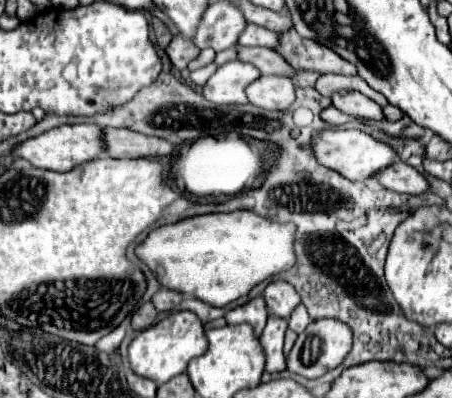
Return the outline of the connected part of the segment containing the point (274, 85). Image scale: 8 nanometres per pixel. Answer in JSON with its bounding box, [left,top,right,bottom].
[245,76,295,110]

